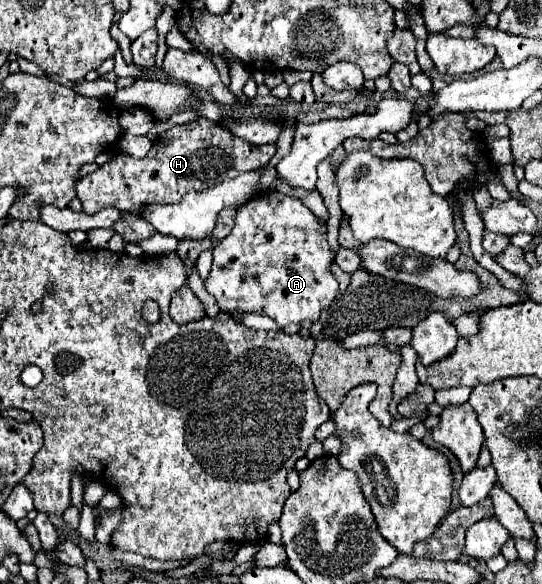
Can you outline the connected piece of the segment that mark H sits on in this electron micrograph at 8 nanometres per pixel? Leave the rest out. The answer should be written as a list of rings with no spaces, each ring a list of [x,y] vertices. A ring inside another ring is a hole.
[[[200,118],[162,132],[162,142],[156,142],[144,158],[132,158],[128,154],[112,156],[106,164],[98,166],[98,170],[76,180],[76,198],[88,214],[106,206],[140,212],[148,204],[176,204],[190,190],[208,190],[246,170],[266,166],[274,152],[274,144],[250,148],[216,122]]]

